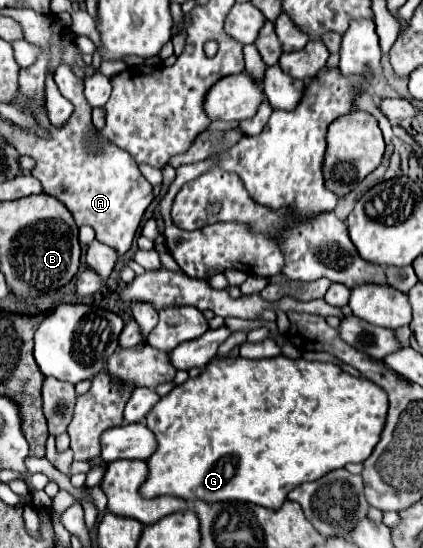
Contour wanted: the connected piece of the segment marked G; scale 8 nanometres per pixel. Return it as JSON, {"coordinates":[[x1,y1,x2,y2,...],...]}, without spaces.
{"coordinates":[[286,356,262,360,214,358,200,376,176,386,148,412,146,426,154,432,158,448,146,460,148,476,140,486,140,494,144,498,176,496,188,506,196,500,208,504,240,500,278,510,296,486,318,480,348,462,364,462,380,440,386,410,388,398,382,388,330,362,290,360]]}

